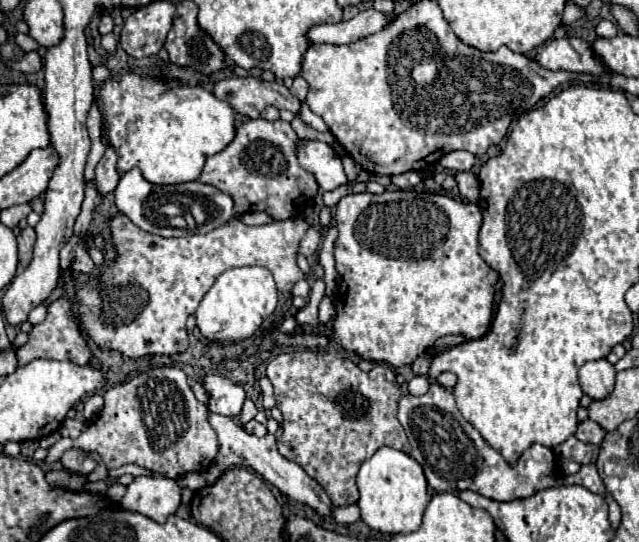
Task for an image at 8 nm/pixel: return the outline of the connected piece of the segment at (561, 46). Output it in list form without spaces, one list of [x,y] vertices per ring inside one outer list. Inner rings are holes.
[[[579,38],[547,40],[537,52],[535,60],[547,70],[607,74],[607,70],[601,70],[601,62],[597,62],[597,56],[589,50],[589,44]],[[571,42],[577,42],[577,50],[571,46]]]

